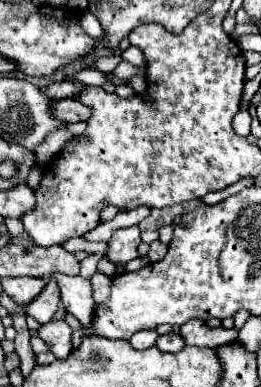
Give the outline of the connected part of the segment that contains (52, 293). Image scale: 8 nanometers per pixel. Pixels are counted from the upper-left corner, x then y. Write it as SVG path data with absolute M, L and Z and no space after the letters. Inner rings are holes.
M48 281L44 291L34 301L24 305L26 315L32 315L38 323L52 321L58 307L60 307L60 295L58 295L58 287L56 287L54 281Z

